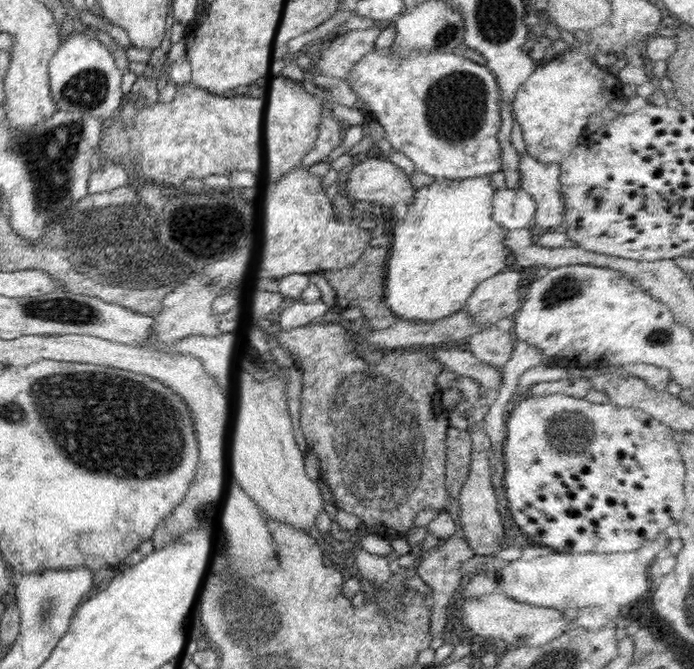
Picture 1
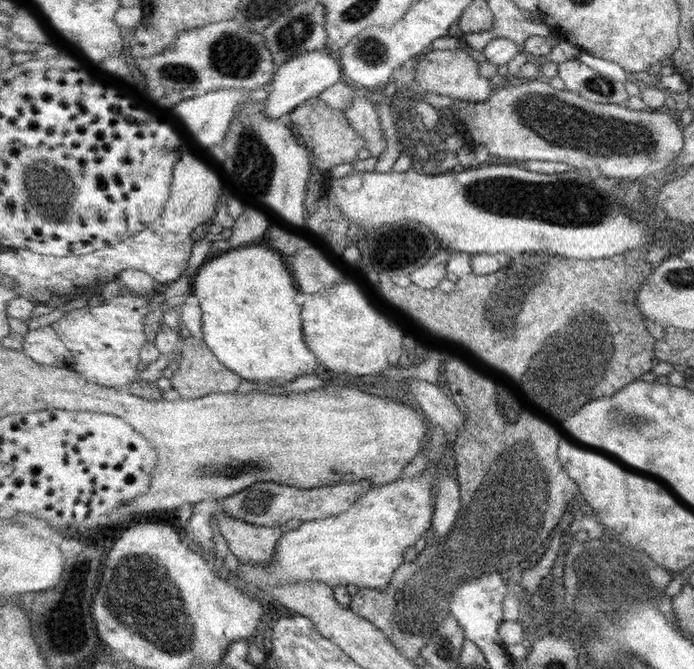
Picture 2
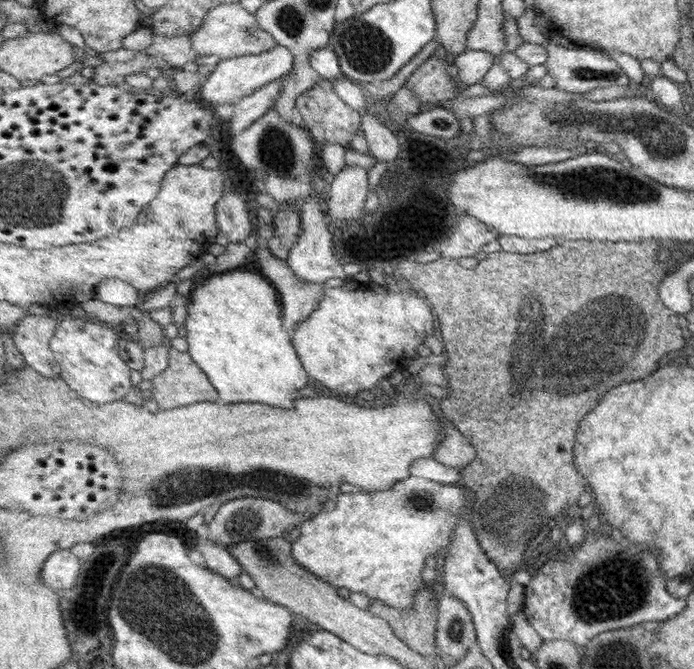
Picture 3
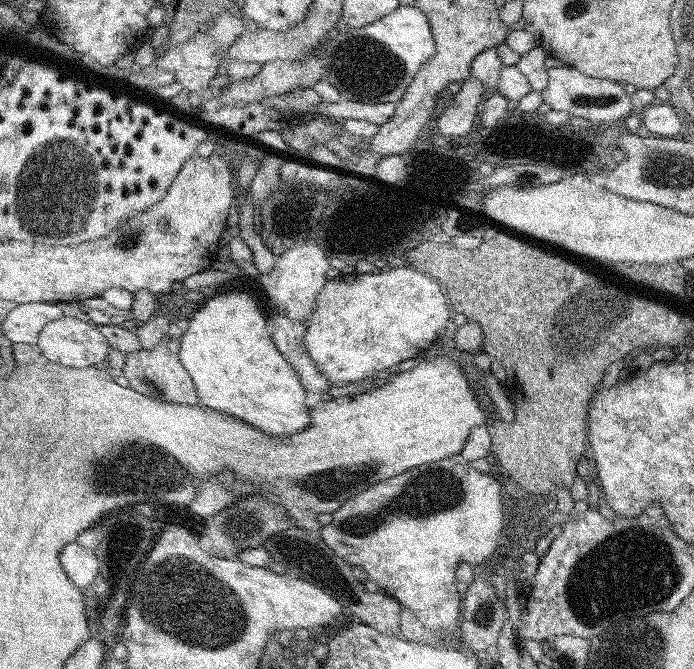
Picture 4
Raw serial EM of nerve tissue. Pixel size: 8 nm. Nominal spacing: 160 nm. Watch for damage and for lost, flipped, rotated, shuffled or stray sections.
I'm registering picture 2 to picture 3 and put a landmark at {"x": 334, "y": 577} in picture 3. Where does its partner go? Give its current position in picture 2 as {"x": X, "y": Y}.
{"x": 329, "y": 567}

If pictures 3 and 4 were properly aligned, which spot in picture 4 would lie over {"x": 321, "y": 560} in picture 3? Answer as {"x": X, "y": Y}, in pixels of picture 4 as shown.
{"x": 341, "y": 550}

